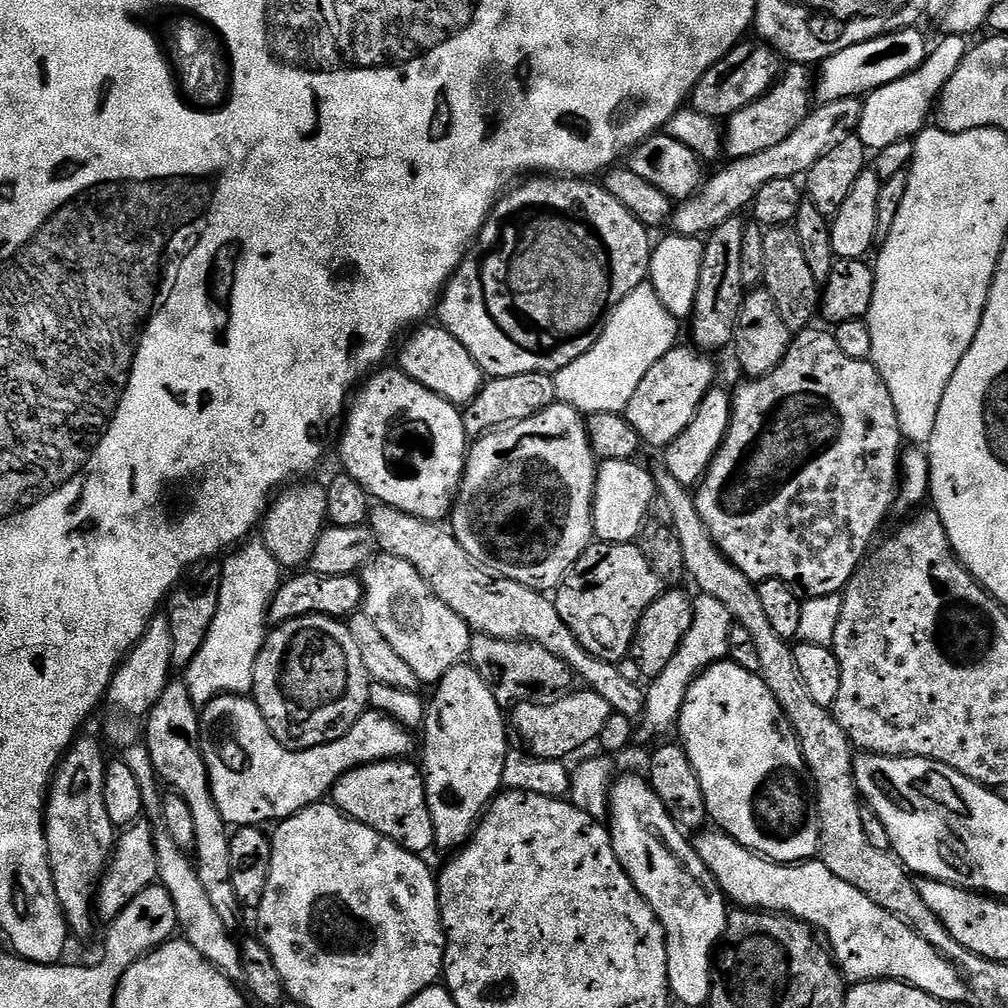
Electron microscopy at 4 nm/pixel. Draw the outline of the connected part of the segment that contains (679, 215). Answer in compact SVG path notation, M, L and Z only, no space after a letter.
M857 97L842 98L813 107L802 126L798 126L790 138L778 142L778 146L770 146L770 150L762 150L762 154L750 154L750 158L732 160L721 172L713 176L711 173L691 198L675 205L670 221L671 231L682 236L703 237L722 226L722 222L740 216L743 208L745 211L751 205L752 199L766 182L774 182L774 178L803 177L814 166L814 162L826 154L826 150L834 150L838 142L846 142L846 138L854 135L859 129L863 109L863 103Z

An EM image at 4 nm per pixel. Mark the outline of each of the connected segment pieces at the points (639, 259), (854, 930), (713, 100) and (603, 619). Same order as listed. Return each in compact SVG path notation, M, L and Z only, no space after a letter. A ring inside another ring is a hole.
M536 174L523 182L517 183L511 190L505 191L492 207L492 213L488 216L488 221L482 226L482 230L476 235L476 242L468 249L464 260L460 263L460 269L448 280L448 285L440 293L438 305L438 323L466 350L470 350L470 358L478 362L478 366L484 371L485 377L509 376L510 374L534 374L535 372L560 372L570 362L582 358L594 346L594 342L604 331L604 322L608 315L640 284L649 279L651 270L651 256L654 247L654 240L648 236L649 229L644 227L634 214L614 194L610 194L599 183L593 182L588 178L573 178L563 174Z
M704 830L695 837L694 847L698 858L702 858L704 865L711 870L725 897L733 905L744 910L759 910L761 912L775 912L786 916L792 916L795 920L802 920L811 924L817 933L824 932L823 939L830 949L832 959L837 968L852 982L866 980L901 980L904 984L914 986L926 994L930 994L941 1005L960 1004L967 996L970 996L970 984L962 975L959 968L952 961L947 960L933 944L926 942L910 926L903 924L890 910L882 910L878 902L870 902L862 890L854 890L850 882L842 882L838 874L830 874L824 861L813 858L799 864L775 864L772 860L765 860L757 852L751 852L746 846L742 846L734 838L730 838L724 832Z
M763 42L748 43L737 44L713 68L702 74L690 97L690 107L698 114L708 115L717 122L723 121L742 110L742 106L750 106L750 102L762 98L772 89L782 72L781 57Z
M593 542L578 558L578 562L569 570L560 587L555 589L554 603L558 614L562 614L562 622L570 626L570 630L582 642L582 646L591 656L605 660L611 664L619 664L632 651L632 639L636 633L642 614L659 598L662 585L658 574L650 570L650 562L642 558L642 550L635 543L606 544Z

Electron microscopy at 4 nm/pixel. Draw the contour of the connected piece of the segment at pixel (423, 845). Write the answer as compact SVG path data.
M411 759L379 760L373 764L363 764L350 770L332 787L331 803L345 816L370 826L378 834L390 838L398 846L417 854L433 851L434 822L430 822L430 810L426 802L424 773L412 765Z

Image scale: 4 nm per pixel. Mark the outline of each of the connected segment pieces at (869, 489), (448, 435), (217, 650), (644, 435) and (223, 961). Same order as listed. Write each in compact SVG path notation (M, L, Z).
M817 326L803 328L795 333L791 346L786 350L782 362L772 372L763 376L745 379L732 392L732 417L726 430L726 438L718 450L718 454L708 467L704 479L695 489L696 506L702 522L710 530L714 542L727 560L734 562L746 578L753 582L762 580L786 580L794 582L805 597L834 596L843 593L856 573L856 568L864 561L874 541L881 535L880 527L888 516L888 511L898 500L898 485L900 482L900 458L902 455L902 437L898 414L894 410L894 398L890 398L890 390L886 390L886 382L878 374L871 360L849 358L841 350L831 331L823 332Z
M373 371L351 401L342 424L344 437L340 440L343 471L355 478L373 501L388 504L406 514L414 514L414 518L443 521L452 511L464 477L464 464L468 460L470 437L464 429L461 409L426 386L414 382L414 378L404 372L384 371Z
M249 539L229 556L220 573L218 614L210 622L210 634L206 634L202 650L194 654L194 662L188 664L182 676L198 706L210 703L216 696L251 693L256 659L270 631L268 607L282 583L281 566L266 550L263 539Z
M677 346L670 349L650 370L646 378L642 378L638 390L634 390L634 398L630 398L628 408L622 413L638 430L641 441L657 450L668 447L686 426L694 420L694 414L698 414L698 406L702 398L706 398L708 391L717 383L716 368L712 365L713 357L705 354L695 347Z
M162 822L155 825L154 831L158 854L158 884L167 890L174 902L179 935L188 940L190 946L194 946L194 950L198 950L198 954L202 954L210 961L223 976L233 982L243 981L244 971L237 937L232 937L235 935L223 924L222 918L218 918L214 905L210 903L210 898L202 887L202 882L198 882L193 857L185 849L180 848L178 842L174 842L174 838L170 838L170 830L166 830Z

